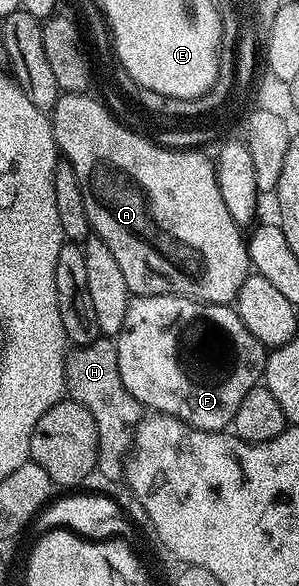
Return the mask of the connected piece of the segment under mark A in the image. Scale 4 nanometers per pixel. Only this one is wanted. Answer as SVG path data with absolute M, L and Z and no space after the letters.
M84 91L60 95L54 109L49 113L51 130L55 136L58 152L71 164L77 175L77 183L81 187L81 195L85 199L85 211L94 236L100 237L105 243L105 247L109 247L113 259L117 259L121 271L125 274L125 283L129 283L131 294L137 297L148 297L162 293L175 293L178 297L191 297L195 301L207 301L211 305L231 305L237 291L241 291L241 283L249 275L251 260L247 254L244 230L233 219L233 215L229 215L229 210L221 199L221 190L217 188L214 160L203 153L195 153L197 151L194 148L157 147L154 140L139 141L141 137L138 132L129 131L123 122L116 120L114 114L98 96L90 97L89 94L90 92Z

